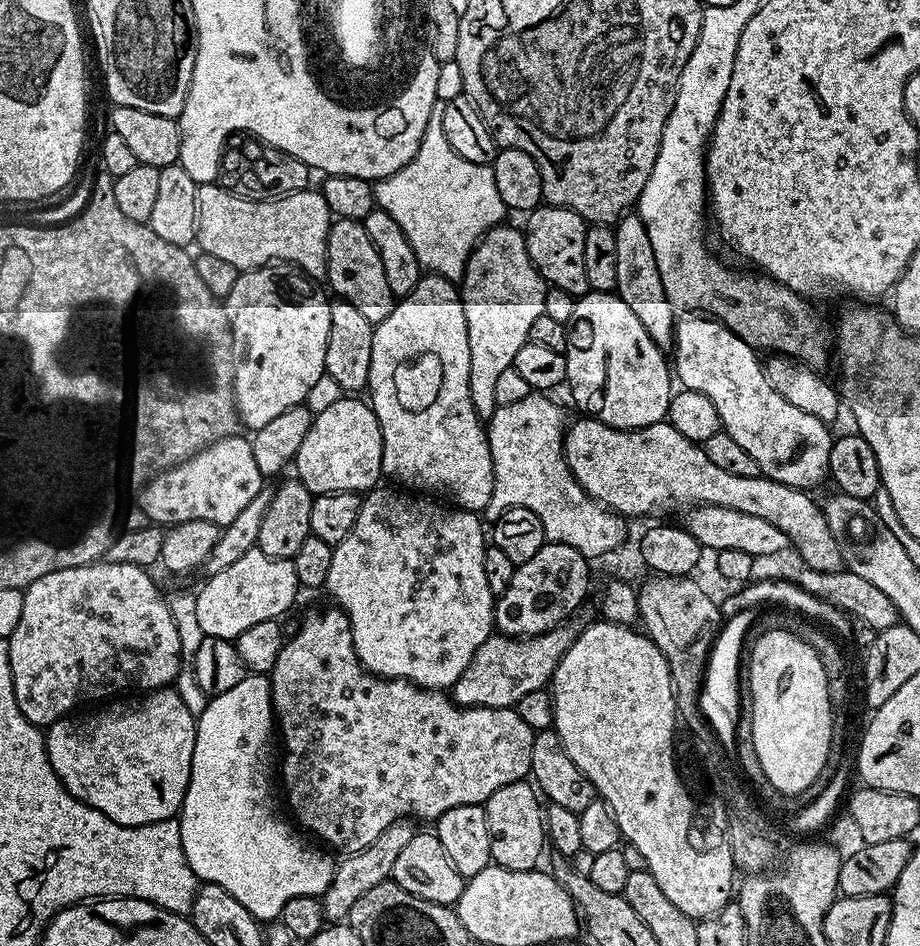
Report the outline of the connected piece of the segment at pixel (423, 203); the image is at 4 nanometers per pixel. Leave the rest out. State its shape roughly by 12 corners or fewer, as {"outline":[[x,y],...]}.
{"outline":[[430,110],[412,161],[374,187],[421,269],[463,281],[505,223],[491,167]]}

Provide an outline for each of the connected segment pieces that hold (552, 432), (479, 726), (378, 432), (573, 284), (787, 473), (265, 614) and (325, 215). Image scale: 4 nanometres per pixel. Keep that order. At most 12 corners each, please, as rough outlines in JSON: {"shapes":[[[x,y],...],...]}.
{"shapes":[[[536,390],[486,428],[486,512],[534,510],[545,541],[599,558],[627,538],[577,480],[564,412]],[[339,607],[270,673],[301,829],[360,852],[532,770],[515,707],[369,672]],[[371,403],[315,413],[294,461],[313,494],[381,483]],[[574,210],[527,213],[524,242],[545,285],[579,298],[590,289],[589,225]],[[680,318],[674,376],[706,394],[759,475],[829,479],[829,425],[790,406],[750,346]],[[258,546],[195,593],[205,636],[235,641],[296,600],[291,559]],[[201,184],[198,244],[238,270],[328,275],[323,191],[250,200]]]}

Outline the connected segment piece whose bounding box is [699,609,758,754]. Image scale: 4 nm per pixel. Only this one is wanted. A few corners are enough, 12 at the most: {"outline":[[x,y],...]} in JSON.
{"outline":[[757,615],[725,619],[709,653],[701,714],[728,754],[740,712],[742,644]]}

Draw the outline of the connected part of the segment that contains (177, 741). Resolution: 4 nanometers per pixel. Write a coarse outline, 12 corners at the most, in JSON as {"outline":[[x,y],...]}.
{"outline":[[171,687],[44,738],[65,790],[122,826],[183,809],[197,717]]}

